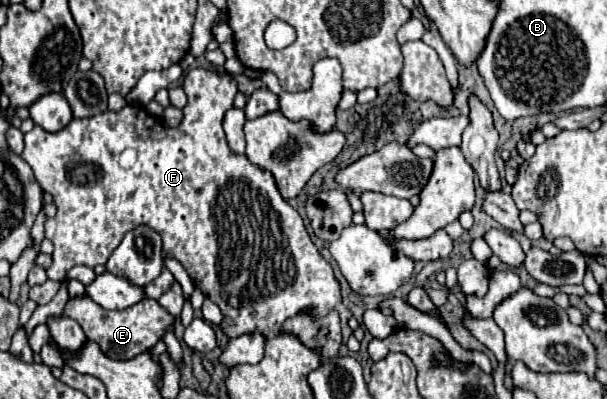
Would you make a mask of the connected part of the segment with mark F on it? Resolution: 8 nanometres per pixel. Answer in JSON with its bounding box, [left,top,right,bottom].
[20,68,342,338]

